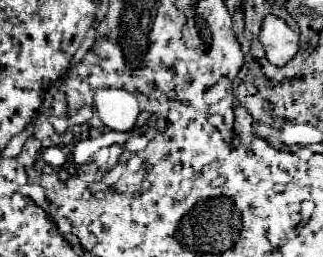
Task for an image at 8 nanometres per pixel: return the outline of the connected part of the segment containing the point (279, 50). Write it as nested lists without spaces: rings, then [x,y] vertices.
[[[266,16],[260,32],[260,44],[264,46],[270,64],[284,66],[298,52],[298,32],[292,30],[282,18]]]

